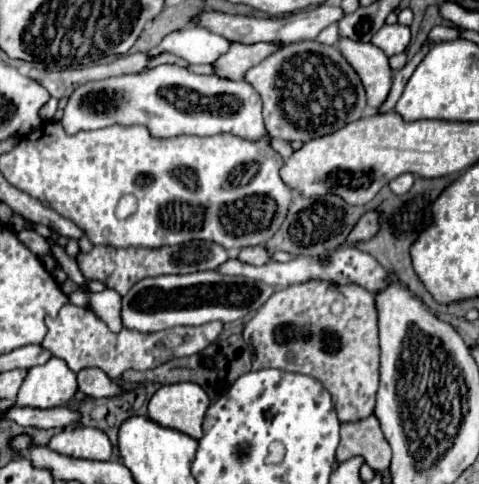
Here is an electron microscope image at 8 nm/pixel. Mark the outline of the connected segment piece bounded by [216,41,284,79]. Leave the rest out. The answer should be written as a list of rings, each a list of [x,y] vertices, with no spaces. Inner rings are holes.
[[[266,41],[252,45],[234,43],[230,51],[216,61],[216,73],[230,79],[242,79],[250,67],[260,63],[264,57],[274,55],[282,47],[284,47],[282,43],[266,43]]]

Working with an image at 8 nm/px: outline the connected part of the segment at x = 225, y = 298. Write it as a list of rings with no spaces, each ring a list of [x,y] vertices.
[[[198,271],[190,275],[158,275],[138,281],[122,297],[122,323],[140,333],[162,331],[176,325],[204,325],[210,321],[230,323],[252,311],[258,311],[274,293],[272,285],[248,279],[228,277],[216,271]]]

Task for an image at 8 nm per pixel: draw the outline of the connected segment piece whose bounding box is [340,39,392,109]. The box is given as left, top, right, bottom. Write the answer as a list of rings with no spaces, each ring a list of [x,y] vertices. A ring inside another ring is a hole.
[[[340,39],[340,51],[360,75],[368,95],[368,105],[380,109],[392,87],[388,55],[372,43],[352,43],[352,39]]]

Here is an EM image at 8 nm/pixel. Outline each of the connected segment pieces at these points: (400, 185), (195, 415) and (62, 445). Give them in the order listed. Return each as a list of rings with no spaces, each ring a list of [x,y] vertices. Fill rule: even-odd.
[[[404,173],[404,175],[398,175],[396,179],[390,181],[390,189],[396,195],[404,195],[412,187],[412,183],[414,183],[414,175],[412,173]]]
[[[174,383],[160,387],[148,403],[148,417],[168,429],[186,433],[200,441],[202,421],[210,405],[206,391],[196,383]]]
[[[94,427],[64,429],[50,439],[48,447],[60,455],[78,459],[108,461],[112,457],[112,443],[108,441],[106,433]]]

